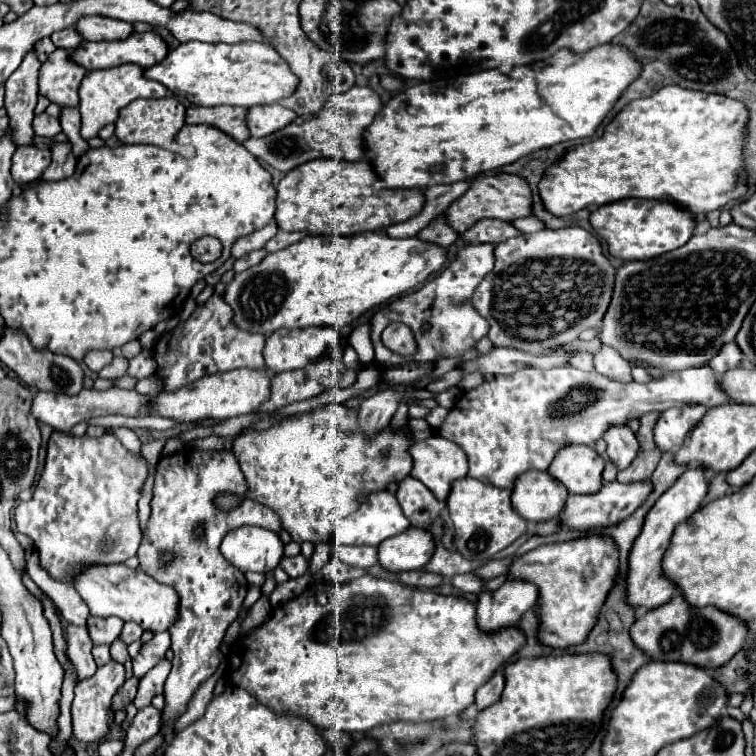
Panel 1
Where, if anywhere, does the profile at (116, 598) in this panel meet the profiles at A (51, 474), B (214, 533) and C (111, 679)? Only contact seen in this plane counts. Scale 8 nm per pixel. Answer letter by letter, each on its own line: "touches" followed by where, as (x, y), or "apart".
A: touches (94, 563)
B: touches (169, 587)
C: apart

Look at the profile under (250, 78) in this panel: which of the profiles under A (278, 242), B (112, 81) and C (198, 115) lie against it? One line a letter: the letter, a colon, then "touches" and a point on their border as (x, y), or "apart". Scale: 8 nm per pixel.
A: apart
B: touches (155, 80)
C: touches (220, 105)

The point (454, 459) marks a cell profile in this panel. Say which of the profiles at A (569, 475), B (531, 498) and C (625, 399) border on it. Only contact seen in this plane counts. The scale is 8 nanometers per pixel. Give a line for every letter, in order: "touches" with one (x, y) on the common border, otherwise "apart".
A: apart
B: apart
C: touches (459, 447)

